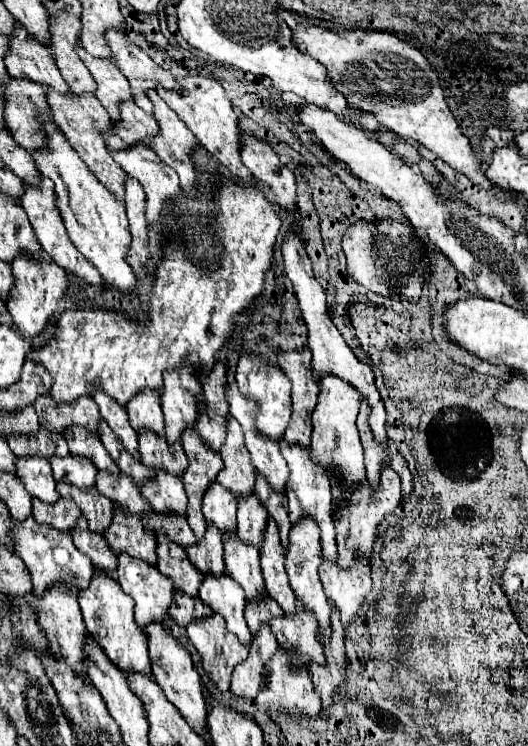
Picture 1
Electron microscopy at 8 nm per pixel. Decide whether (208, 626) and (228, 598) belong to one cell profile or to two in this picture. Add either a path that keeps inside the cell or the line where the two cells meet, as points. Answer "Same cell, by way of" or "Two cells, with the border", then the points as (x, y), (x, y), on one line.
Two cells, with the border (214, 612), (218, 613), (219, 615), (222, 615), (225, 618), (227, 629), (229, 631), (232, 631), (239, 638), (240, 642), (249, 645)

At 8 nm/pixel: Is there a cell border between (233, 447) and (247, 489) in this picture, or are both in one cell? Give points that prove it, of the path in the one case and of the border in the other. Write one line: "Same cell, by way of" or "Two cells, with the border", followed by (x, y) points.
Same cell, by way of (239, 476)

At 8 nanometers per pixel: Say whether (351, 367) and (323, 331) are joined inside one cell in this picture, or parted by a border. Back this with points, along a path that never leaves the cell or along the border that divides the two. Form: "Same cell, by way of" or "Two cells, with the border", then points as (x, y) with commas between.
Same cell, by way of (337, 351)

